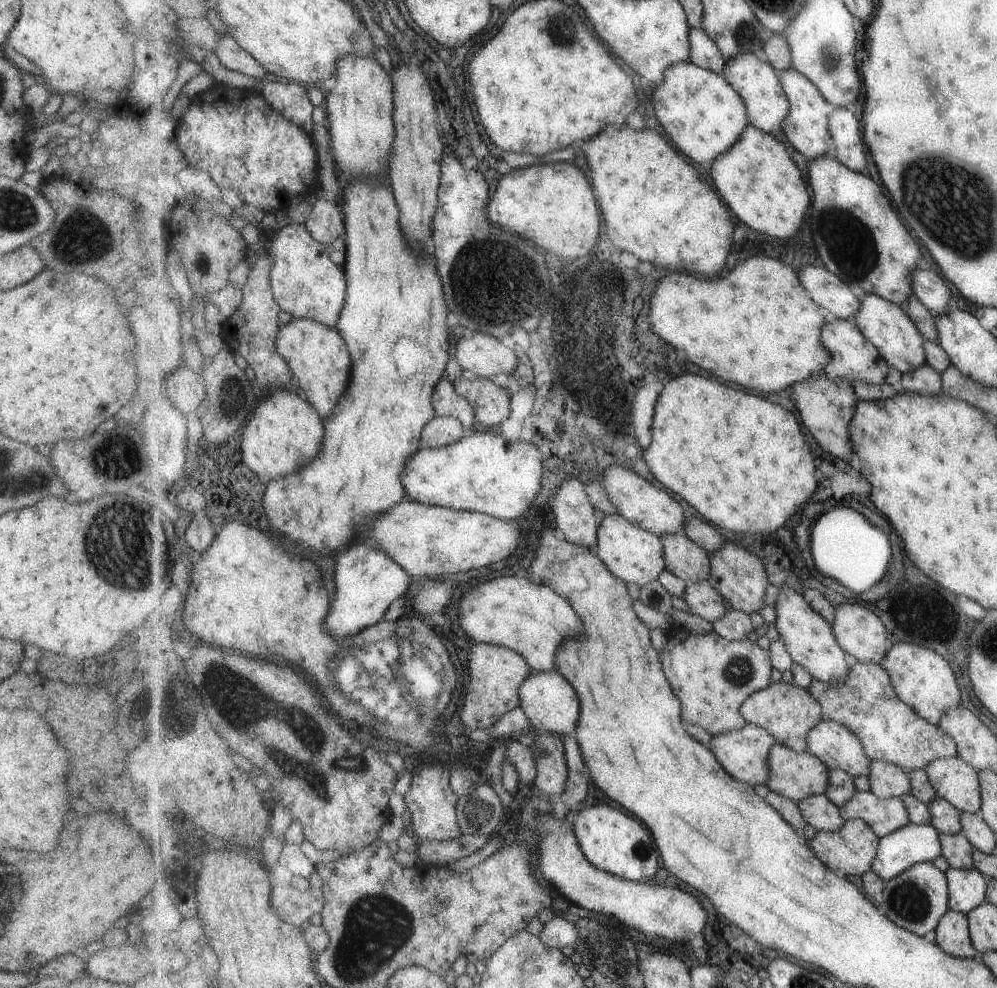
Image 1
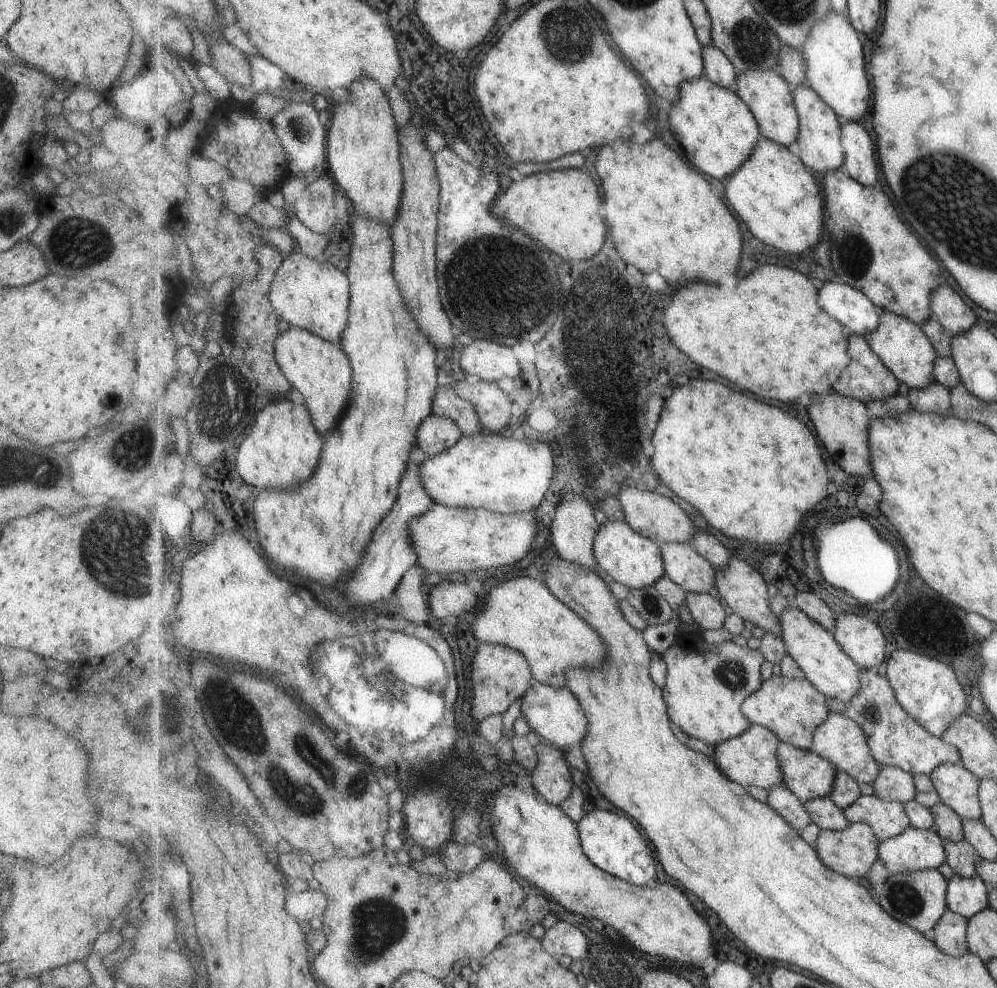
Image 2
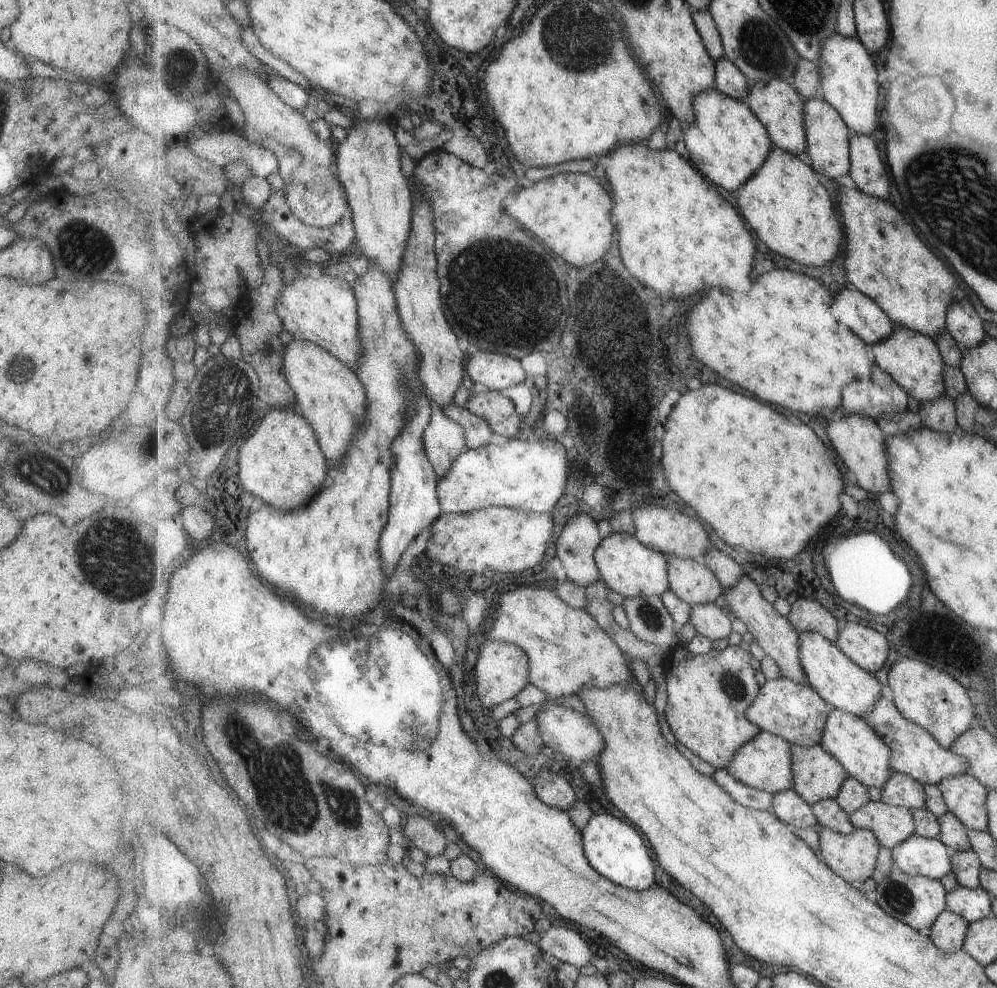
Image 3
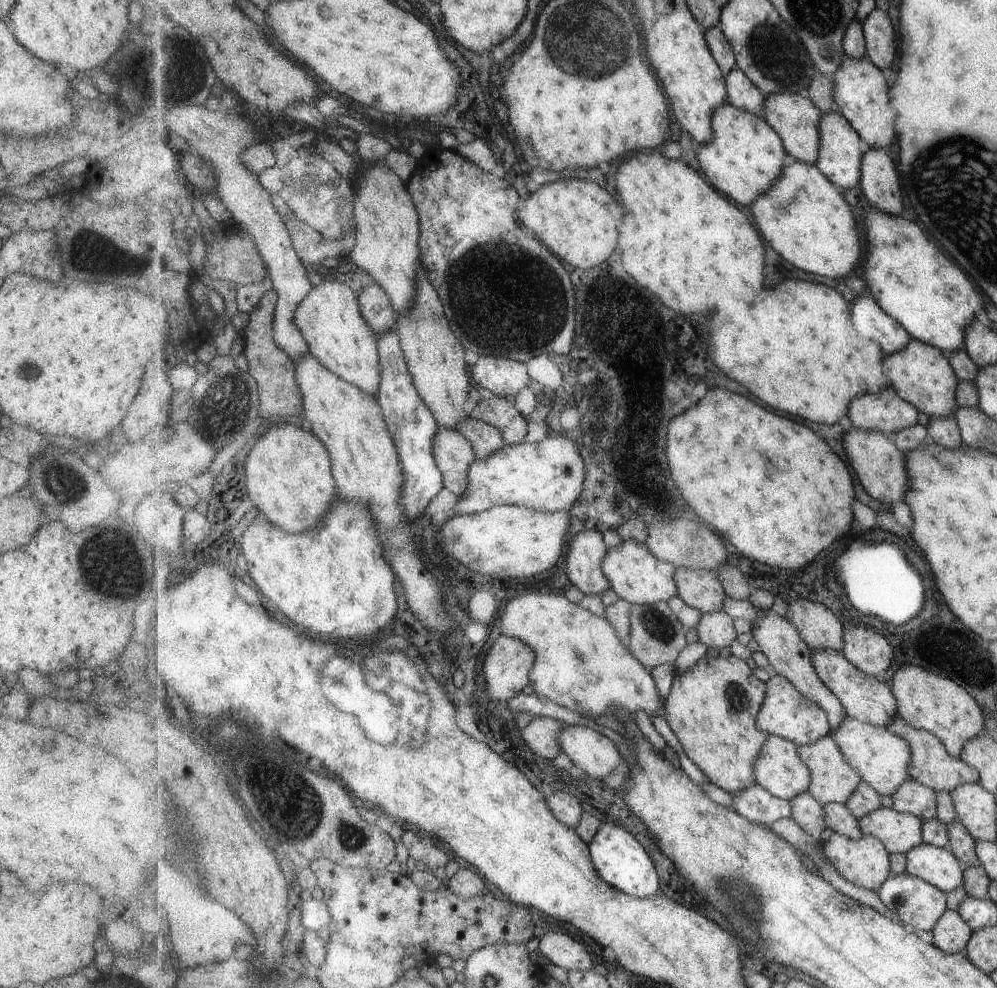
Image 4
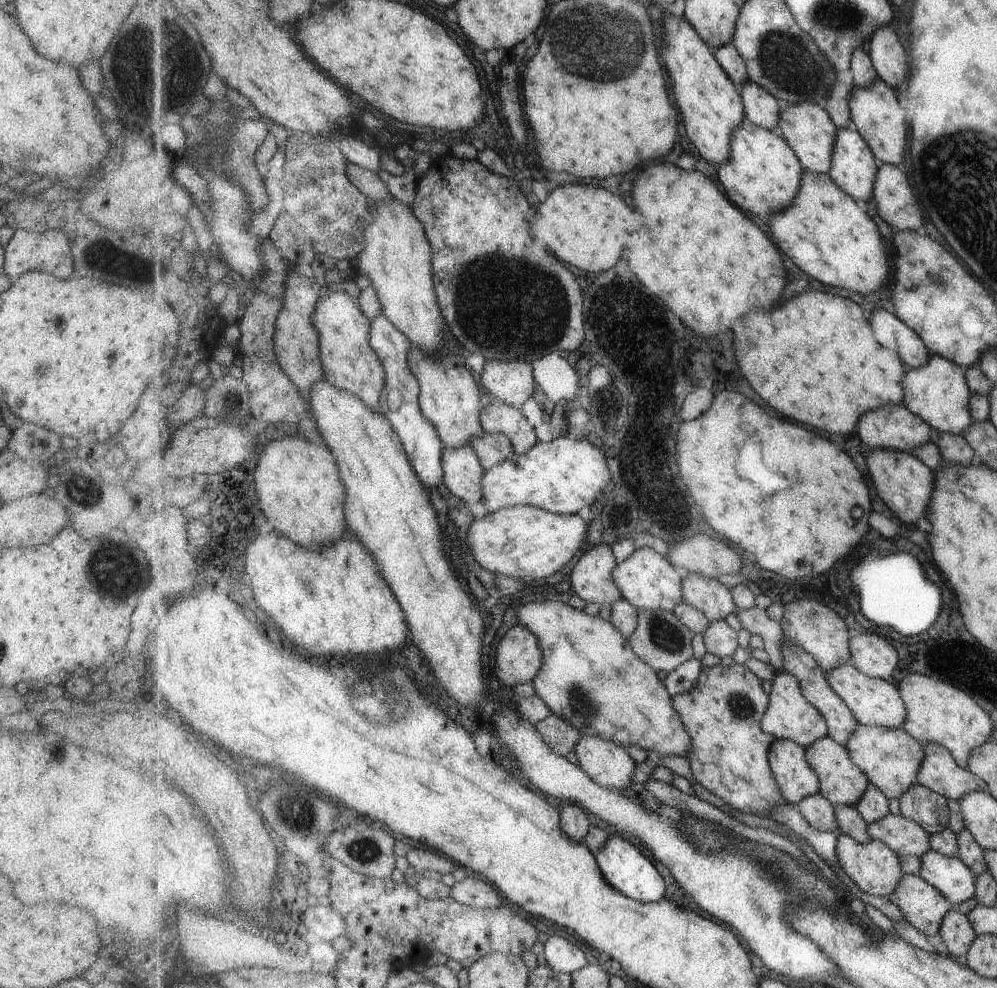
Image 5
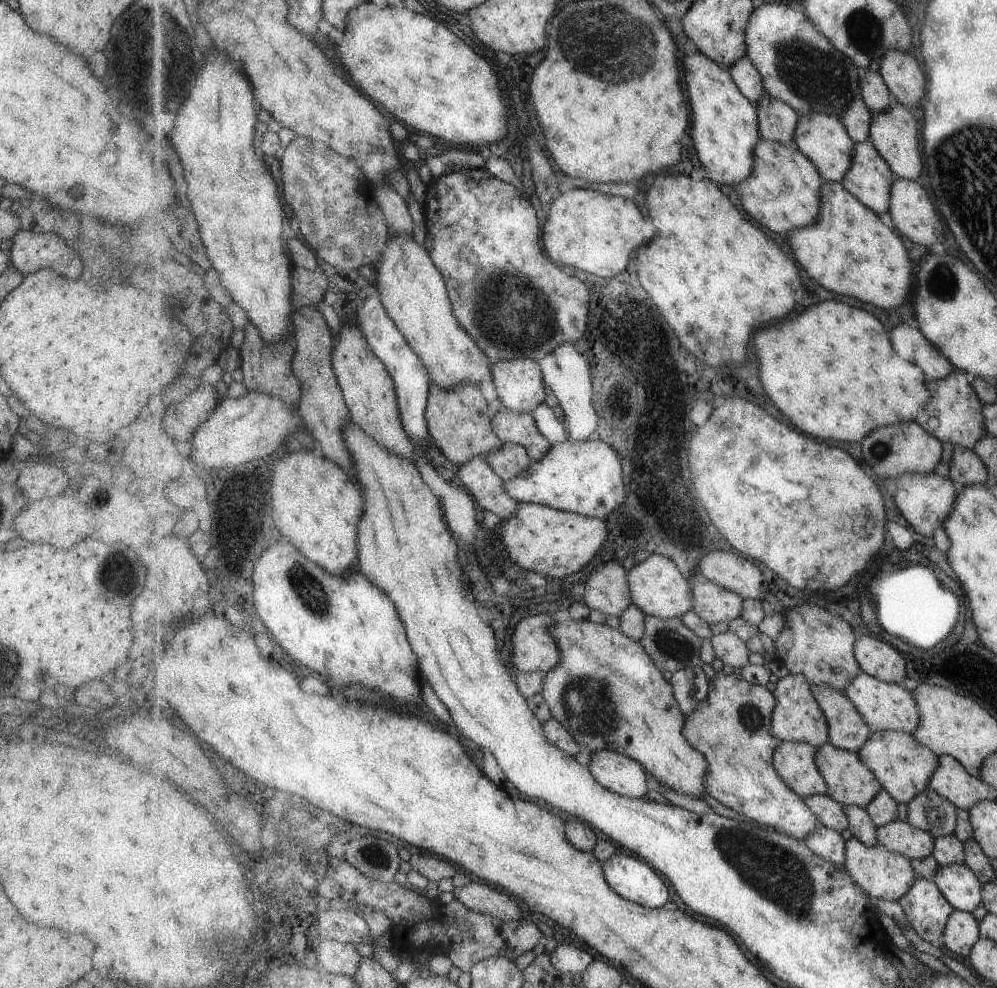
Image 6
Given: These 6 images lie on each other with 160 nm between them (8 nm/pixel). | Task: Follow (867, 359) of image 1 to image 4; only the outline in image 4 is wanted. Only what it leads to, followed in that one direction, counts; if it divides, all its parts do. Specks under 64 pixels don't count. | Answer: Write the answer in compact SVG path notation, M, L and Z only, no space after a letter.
M894 386L887 387L883 392L877 394L865 394L857 396L849 408L849 418L857 428L865 428L866 431L881 431L892 438L898 430L903 430L908 426L915 426L919 422L919 409L901 398Z

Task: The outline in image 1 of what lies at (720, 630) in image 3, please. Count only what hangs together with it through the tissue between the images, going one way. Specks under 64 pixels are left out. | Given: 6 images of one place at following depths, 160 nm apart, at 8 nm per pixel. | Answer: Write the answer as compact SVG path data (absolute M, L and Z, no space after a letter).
M710 581L688 585L684 600L688 604L689 612L712 624L722 619L729 611L727 600Z

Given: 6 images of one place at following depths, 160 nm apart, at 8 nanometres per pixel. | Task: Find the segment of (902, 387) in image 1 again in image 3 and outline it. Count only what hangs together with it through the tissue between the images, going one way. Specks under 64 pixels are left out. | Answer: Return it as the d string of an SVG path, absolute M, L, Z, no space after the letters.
M946 394L920 404L919 414L925 427L949 434L957 430L956 399L951 399Z

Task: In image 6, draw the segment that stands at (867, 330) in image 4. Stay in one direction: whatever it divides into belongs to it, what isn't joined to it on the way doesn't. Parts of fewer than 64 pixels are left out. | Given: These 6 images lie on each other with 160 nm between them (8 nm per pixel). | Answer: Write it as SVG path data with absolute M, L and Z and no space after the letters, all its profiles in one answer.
M901 324L893 330L893 346L905 360L913 360L923 366L925 380L931 382L948 377L955 366L924 334L909 324Z

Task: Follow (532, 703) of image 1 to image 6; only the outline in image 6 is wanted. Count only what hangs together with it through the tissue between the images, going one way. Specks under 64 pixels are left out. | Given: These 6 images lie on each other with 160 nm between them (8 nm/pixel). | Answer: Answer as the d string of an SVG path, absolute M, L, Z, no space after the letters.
M612 750L591 754L590 771L605 788L634 799L646 796L651 789L646 768L633 757Z

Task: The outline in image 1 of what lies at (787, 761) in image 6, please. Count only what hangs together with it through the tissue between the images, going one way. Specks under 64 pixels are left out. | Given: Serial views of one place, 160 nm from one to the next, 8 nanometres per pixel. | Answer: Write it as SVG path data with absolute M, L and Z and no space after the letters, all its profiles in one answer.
M747 723L747 726L741 730L713 736L710 740L710 748L716 753L716 757L728 773L737 780L757 786L757 784L768 784L769 755L775 743L777 743L776 738L766 728Z

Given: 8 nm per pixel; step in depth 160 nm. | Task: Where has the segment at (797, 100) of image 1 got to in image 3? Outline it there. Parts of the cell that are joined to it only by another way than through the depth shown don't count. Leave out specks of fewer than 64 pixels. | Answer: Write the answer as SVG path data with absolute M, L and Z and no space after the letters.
M824 98L807 100L804 104L806 128L808 130L807 155L811 166L830 180L836 180L843 174L850 174L852 156L852 129L848 127L841 113Z

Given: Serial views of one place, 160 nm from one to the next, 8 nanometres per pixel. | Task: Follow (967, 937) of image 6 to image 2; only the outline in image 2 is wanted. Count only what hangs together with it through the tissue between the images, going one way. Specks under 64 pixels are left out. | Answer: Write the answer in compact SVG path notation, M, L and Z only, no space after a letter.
M948 909L934 928L937 946L952 957L960 957L968 950L967 918Z

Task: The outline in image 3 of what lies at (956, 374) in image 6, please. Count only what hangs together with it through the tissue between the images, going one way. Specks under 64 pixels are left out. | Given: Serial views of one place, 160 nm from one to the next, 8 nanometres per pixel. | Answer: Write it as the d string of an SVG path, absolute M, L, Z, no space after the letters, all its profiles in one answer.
M896 327L895 332L888 339L882 340L870 349L876 360L875 364L893 376L909 396L920 404L945 395L943 372L947 364L935 338L913 332L907 327Z

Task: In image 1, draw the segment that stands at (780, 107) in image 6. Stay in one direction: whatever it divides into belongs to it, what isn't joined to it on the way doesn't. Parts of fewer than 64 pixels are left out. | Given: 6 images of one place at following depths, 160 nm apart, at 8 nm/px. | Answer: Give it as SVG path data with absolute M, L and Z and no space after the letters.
M693 27L689 33L692 44L690 61L704 69L723 74L726 58L723 56L717 43L709 36L703 27Z

